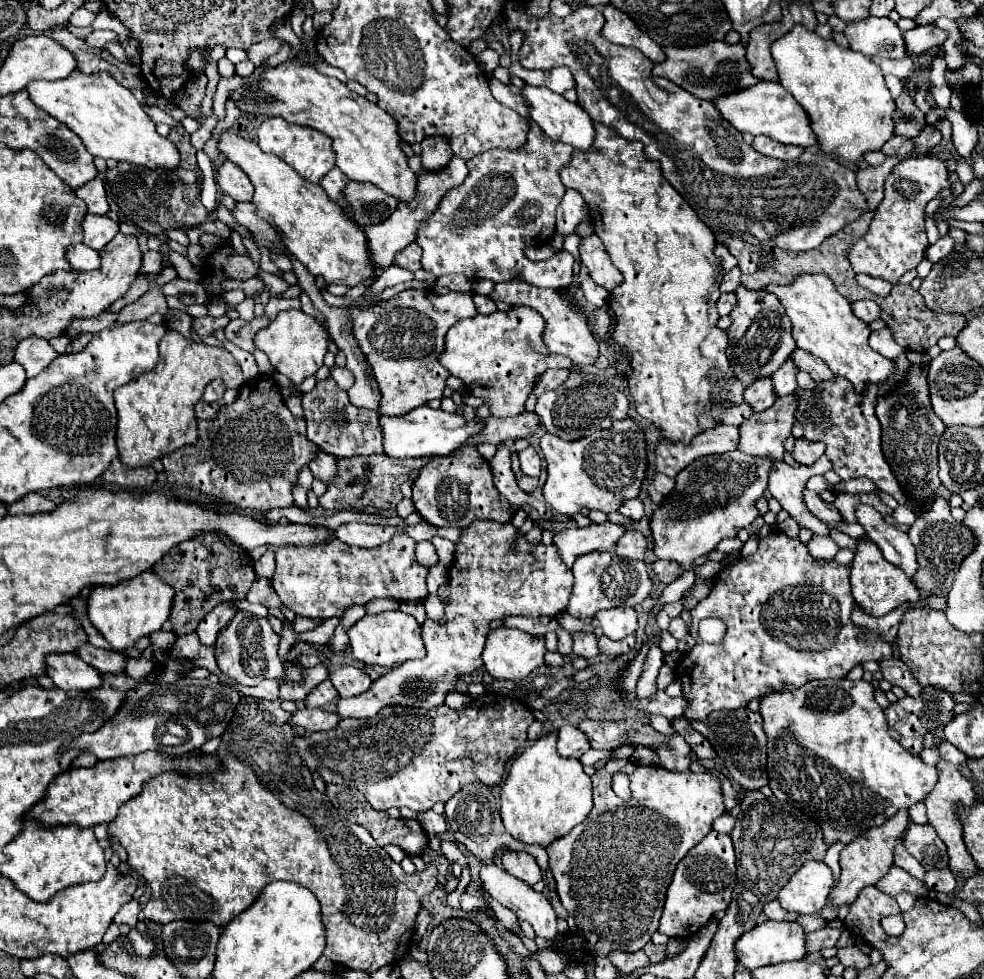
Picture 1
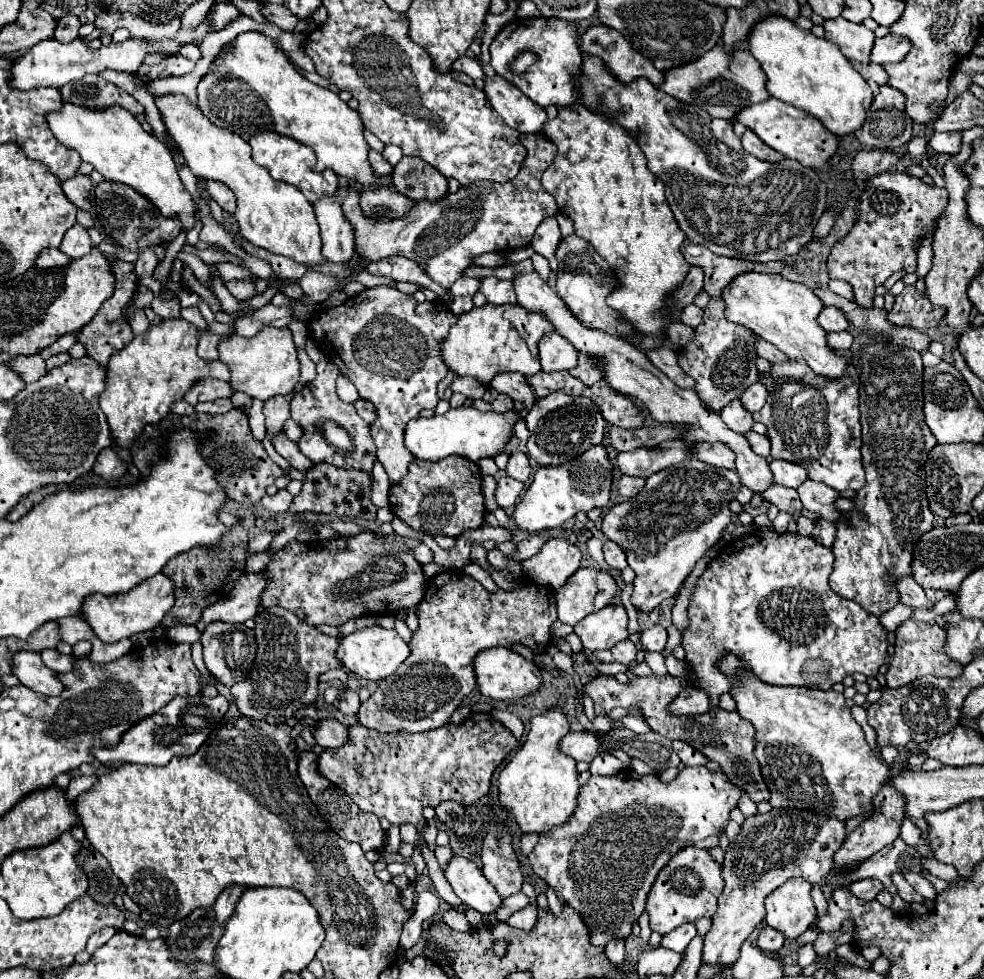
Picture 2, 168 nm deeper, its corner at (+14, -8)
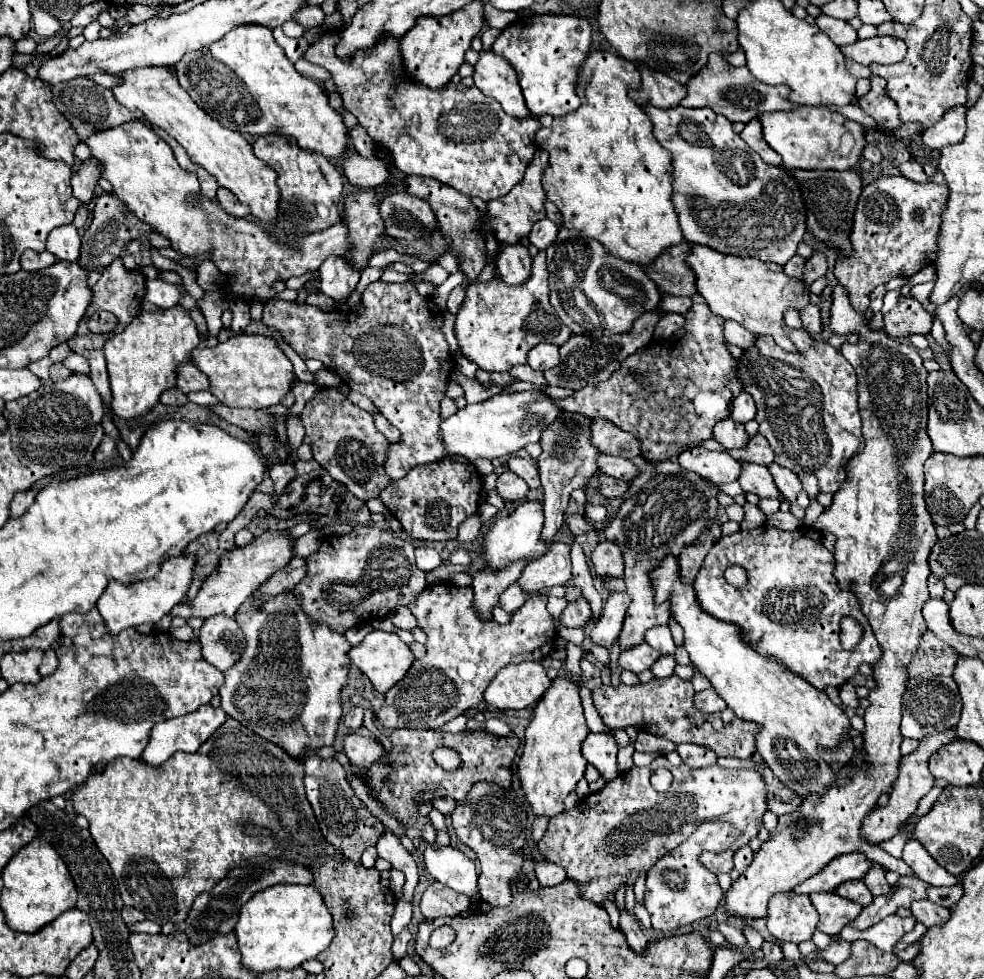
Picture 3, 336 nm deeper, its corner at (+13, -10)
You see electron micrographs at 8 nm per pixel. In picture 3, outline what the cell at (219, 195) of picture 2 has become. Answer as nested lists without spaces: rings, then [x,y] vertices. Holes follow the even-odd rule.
[[[218,189],[218,195],[216,195],[216,199],[218,199],[218,203],[220,203],[220,207],[226,211],[226,213],[230,213],[230,215],[234,215],[234,217],[246,217],[250,211],[248,211],[248,207],[244,207],[238,199],[236,199],[236,195],[234,193],[230,193],[228,189]]]

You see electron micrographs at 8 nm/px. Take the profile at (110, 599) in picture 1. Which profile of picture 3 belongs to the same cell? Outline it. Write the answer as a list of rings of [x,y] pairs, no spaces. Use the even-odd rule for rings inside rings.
[[[178,555],[172,559],[166,559],[162,563],[162,569],[156,577],[148,579],[148,581],[138,581],[132,585],[122,585],[118,581],[110,581],[106,591],[100,595],[96,607],[106,623],[106,629],[110,635],[118,635],[124,629],[130,627],[138,627],[144,623],[158,623],[164,615],[170,613],[170,609],[174,605],[178,605],[184,595],[186,589],[190,587],[190,579],[192,579],[192,569],[194,569],[194,557],[192,555]]]

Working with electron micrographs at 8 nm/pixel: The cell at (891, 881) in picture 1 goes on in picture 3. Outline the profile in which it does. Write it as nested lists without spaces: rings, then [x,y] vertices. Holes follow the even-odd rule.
[[[848,881],[848,883],[842,883],[838,889],[836,889],[836,893],[840,895],[840,897],[846,897],[846,899],[850,899],[850,901],[856,901],[856,903],[860,903],[860,905],[870,905],[872,903],[872,899],[874,899],[874,895],[870,893],[870,889],[866,887],[866,883],[864,881]]]

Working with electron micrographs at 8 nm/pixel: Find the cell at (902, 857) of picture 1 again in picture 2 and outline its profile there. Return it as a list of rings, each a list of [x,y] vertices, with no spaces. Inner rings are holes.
[[[893,875],[893,883],[897,885],[897,891],[899,891],[899,897],[907,903],[925,903],[925,899],[903,879],[903,875]]]

